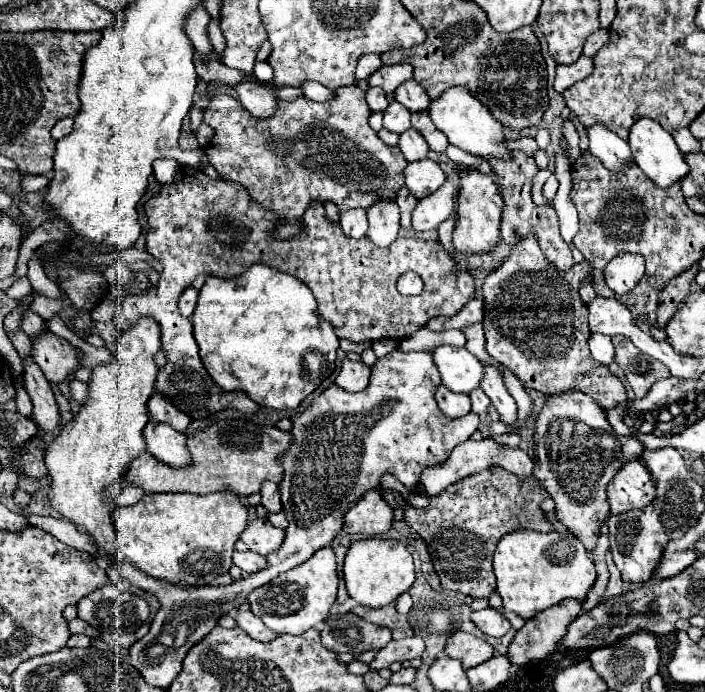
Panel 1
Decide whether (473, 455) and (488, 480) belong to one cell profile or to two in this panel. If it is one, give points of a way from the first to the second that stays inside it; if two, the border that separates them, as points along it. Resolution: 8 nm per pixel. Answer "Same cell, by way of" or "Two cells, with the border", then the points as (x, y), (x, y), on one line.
Two cells, with the border (457, 482), (482, 473), (484, 470), (492, 467), (506, 469), (509, 473), (515, 475)

